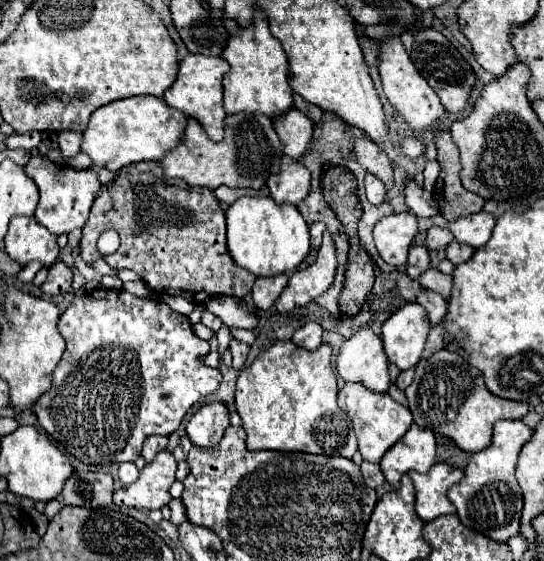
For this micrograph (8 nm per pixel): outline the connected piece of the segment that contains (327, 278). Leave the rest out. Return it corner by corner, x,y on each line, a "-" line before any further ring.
326,231
318,257
308,269
298,269
290,275
288,285
276,299
278,313
290,313
294,307
302,307
308,301
322,295
334,281
336,273
336,249
332,235

